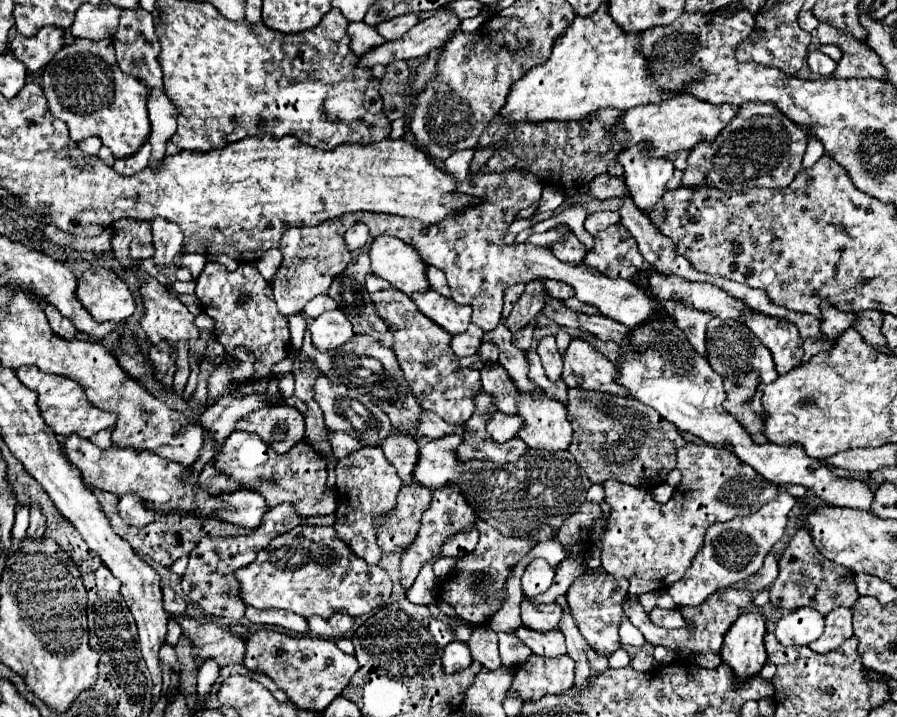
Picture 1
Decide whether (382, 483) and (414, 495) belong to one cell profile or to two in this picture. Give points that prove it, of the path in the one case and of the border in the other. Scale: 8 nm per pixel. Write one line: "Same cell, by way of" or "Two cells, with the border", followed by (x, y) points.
Two cells, with the border (385, 520), (388, 516), (390, 516), (390, 514), (394, 510), (396, 510), (398, 494), (400, 493), (402, 487)

